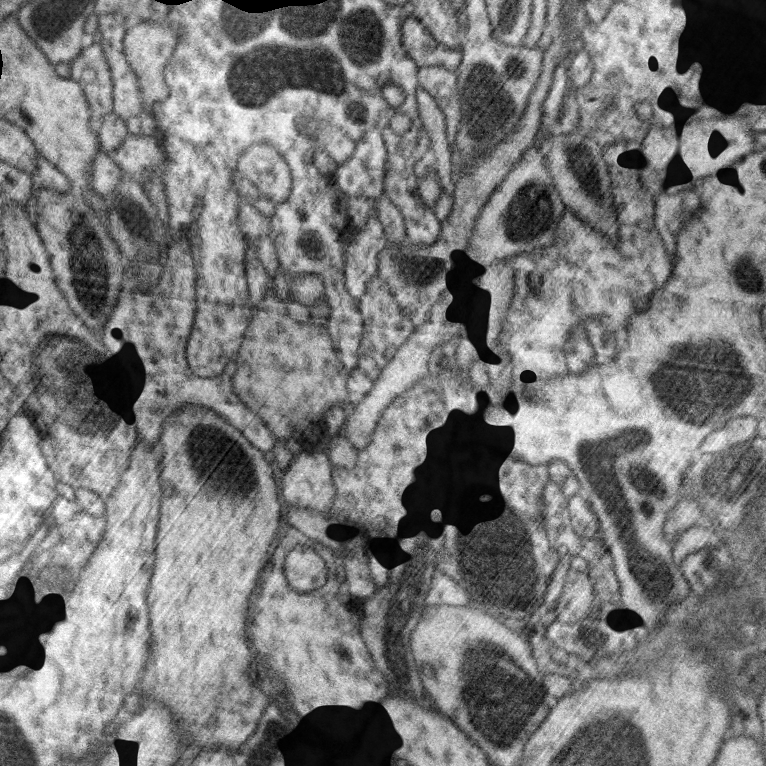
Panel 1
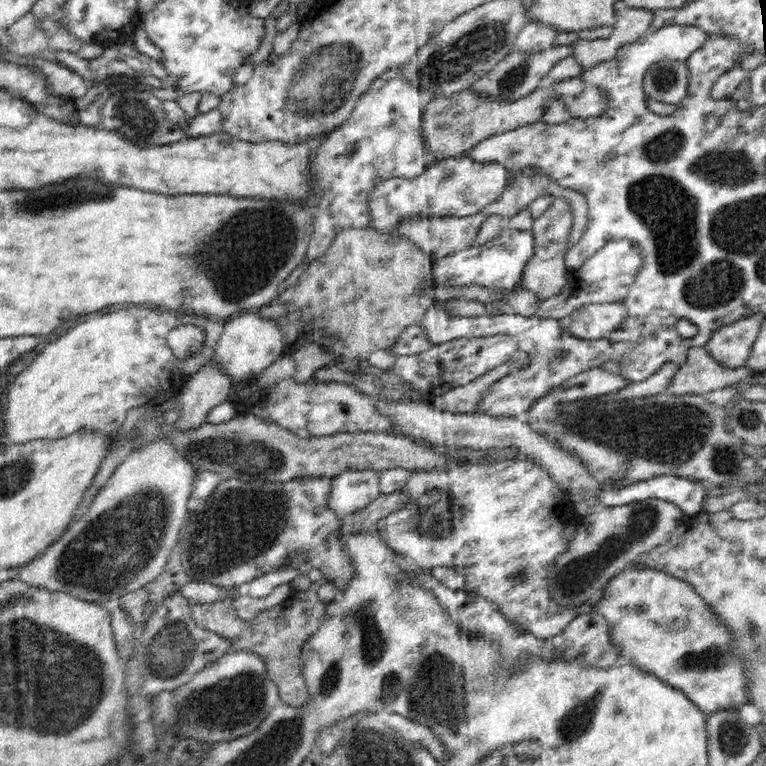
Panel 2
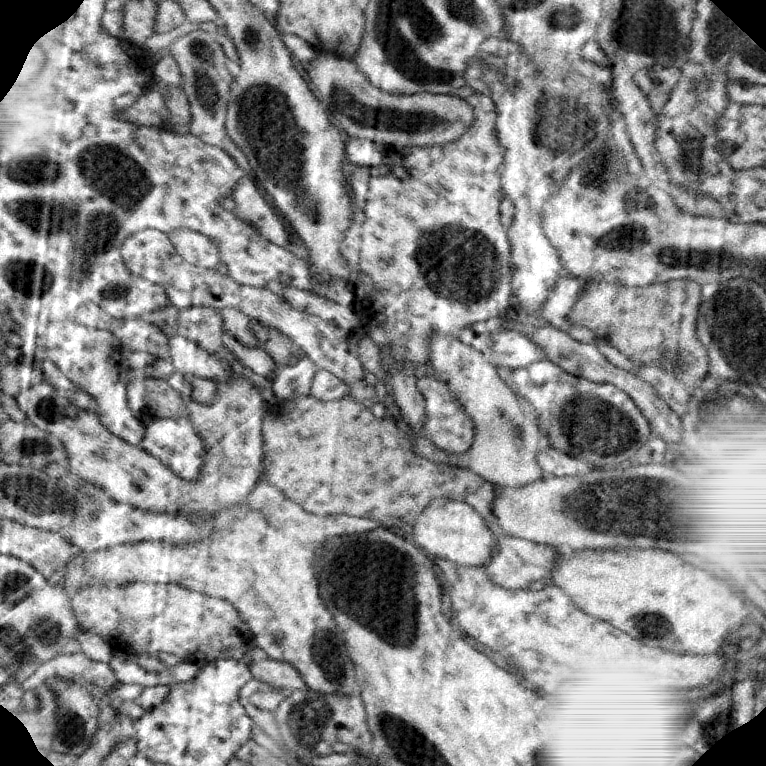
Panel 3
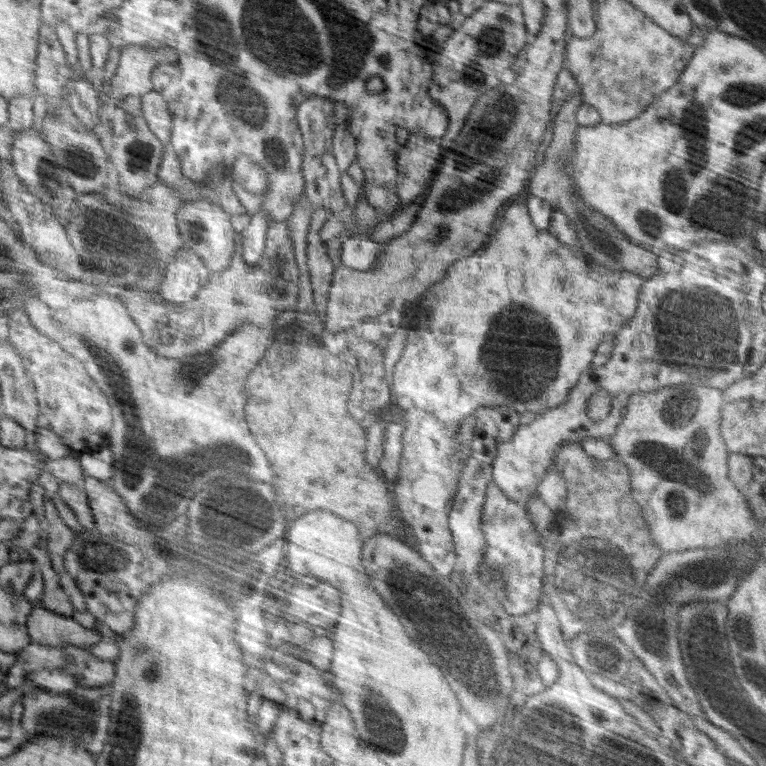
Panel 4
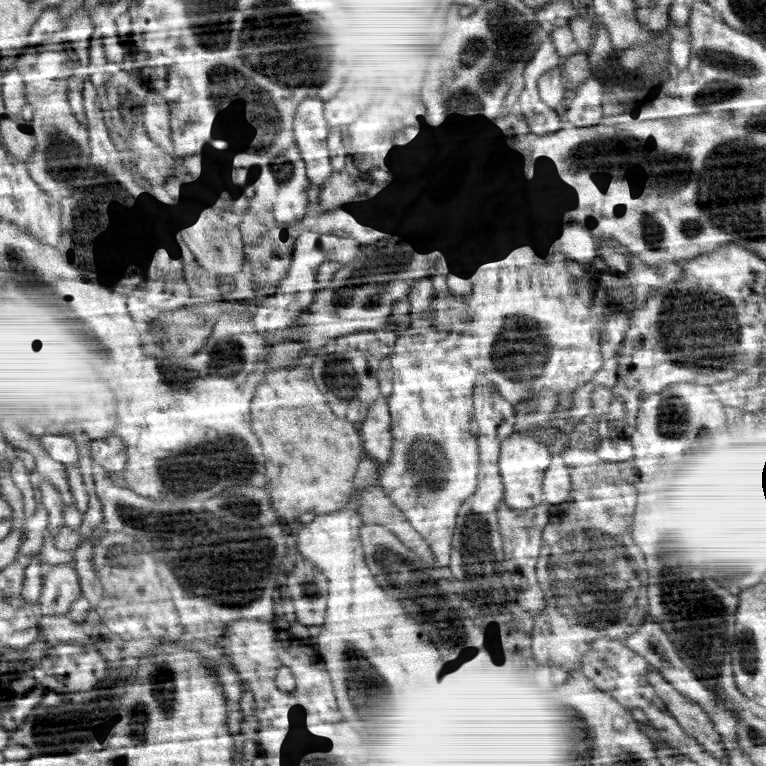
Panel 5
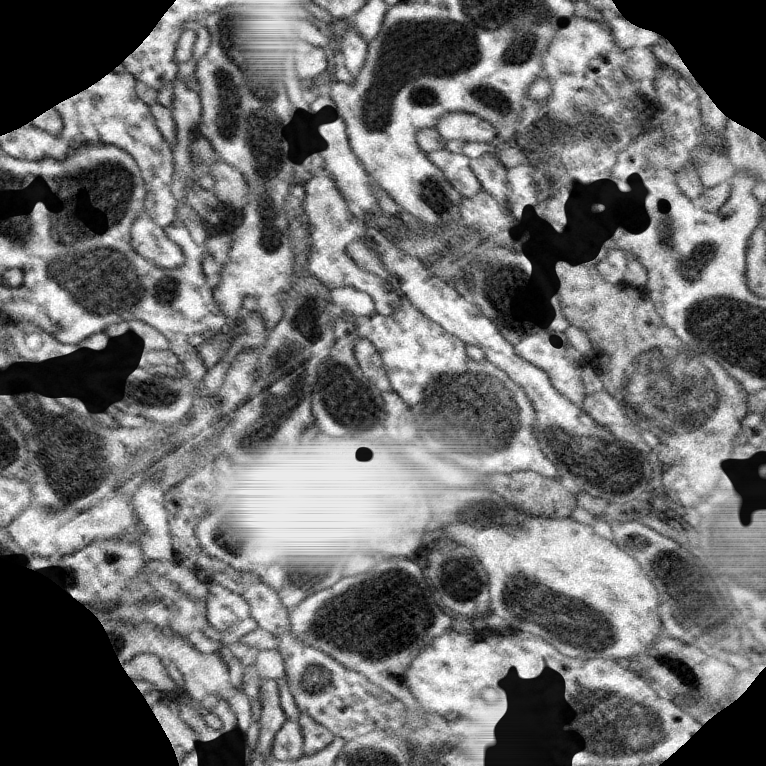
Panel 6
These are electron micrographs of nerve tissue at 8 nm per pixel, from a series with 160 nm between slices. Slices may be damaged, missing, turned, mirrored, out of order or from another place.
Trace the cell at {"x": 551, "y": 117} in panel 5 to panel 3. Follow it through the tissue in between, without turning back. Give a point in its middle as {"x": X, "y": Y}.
{"x": 431, "y": 11}

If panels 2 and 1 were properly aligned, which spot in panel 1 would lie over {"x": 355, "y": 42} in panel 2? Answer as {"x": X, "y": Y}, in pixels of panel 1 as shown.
{"x": 44, "y": 339}

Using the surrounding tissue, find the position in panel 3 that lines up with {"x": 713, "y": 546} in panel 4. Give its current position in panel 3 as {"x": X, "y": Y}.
{"x": 728, "y": 254}

